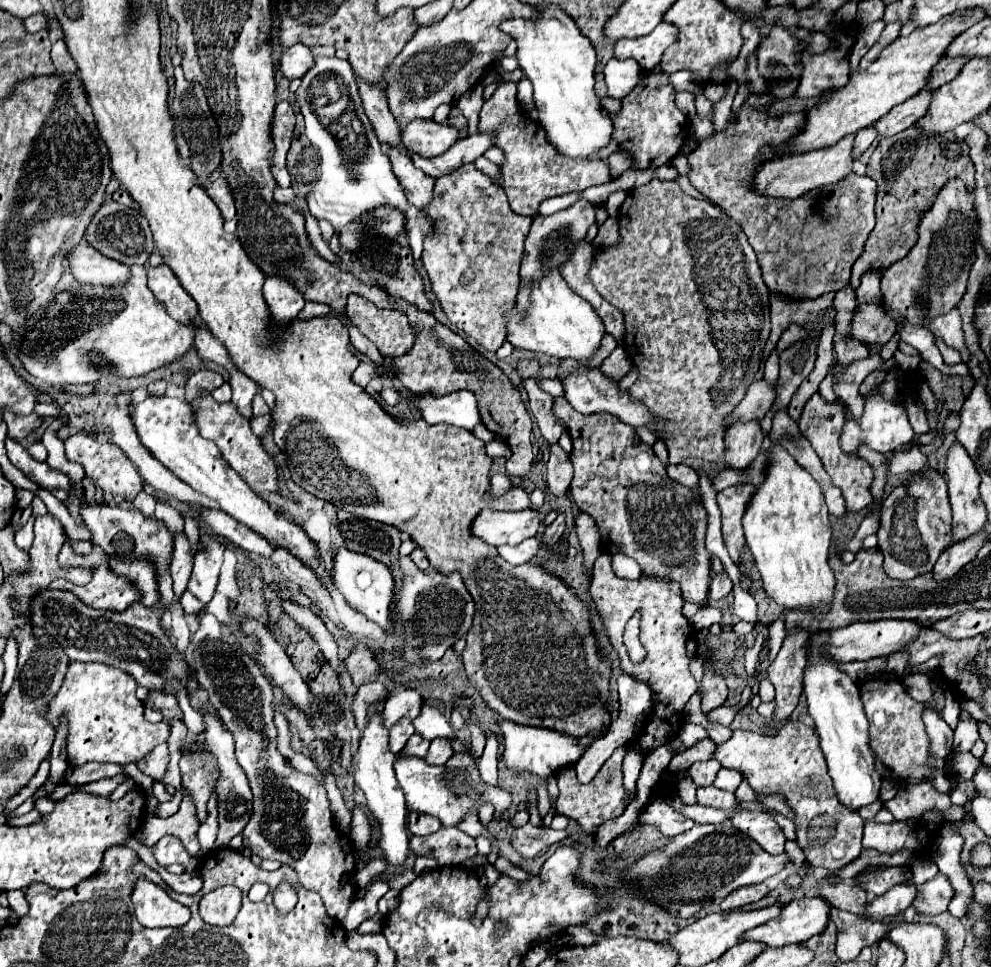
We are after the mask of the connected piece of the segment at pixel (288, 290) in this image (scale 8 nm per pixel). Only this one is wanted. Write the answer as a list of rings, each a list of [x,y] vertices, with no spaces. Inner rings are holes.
[[[270,276],[264,282],[264,298],[270,306],[270,314],[274,318],[274,326],[282,330],[288,326],[288,322],[296,320],[298,312],[304,308],[304,296],[302,292],[280,276]]]

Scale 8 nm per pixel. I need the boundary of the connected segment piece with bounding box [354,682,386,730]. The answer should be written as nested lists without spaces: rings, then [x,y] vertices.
[[[372,682],[372,684],[362,684],[358,688],[356,700],[354,700],[354,718],[356,718],[356,726],[360,730],[364,730],[364,722],[366,722],[366,714],[368,714],[368,706],[380,698],[386,696],[386,688],[382,682]]]

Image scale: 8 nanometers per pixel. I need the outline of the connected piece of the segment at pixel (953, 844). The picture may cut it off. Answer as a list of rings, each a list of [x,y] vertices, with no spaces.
[[[946,822],[940,830],[938,842],[932,850],[932,858],[938,864],[940,872],[946,874],[950,878],[950,882],[956,888],[956,898],[950,902],[948,910],[954,918],[964,918],[964,914],[968,912],[968,906],[974,898],[974,888],[966,878],[964,868],[960,866],[960,852],[962,852],[962,838],[960,834],[954,832],[952,822]]]

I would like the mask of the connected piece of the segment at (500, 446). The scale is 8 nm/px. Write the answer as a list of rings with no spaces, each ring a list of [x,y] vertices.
[[[496,440],[488,442],[488,444],[484,446],[484,450],[486,450],[486,454],[488,454],[490,458],[496,458],[496,456],[504,456],[504,458],[508,458],[508,454],[510,454],[508,444],[506,444],[506,442],[496,442]]]

